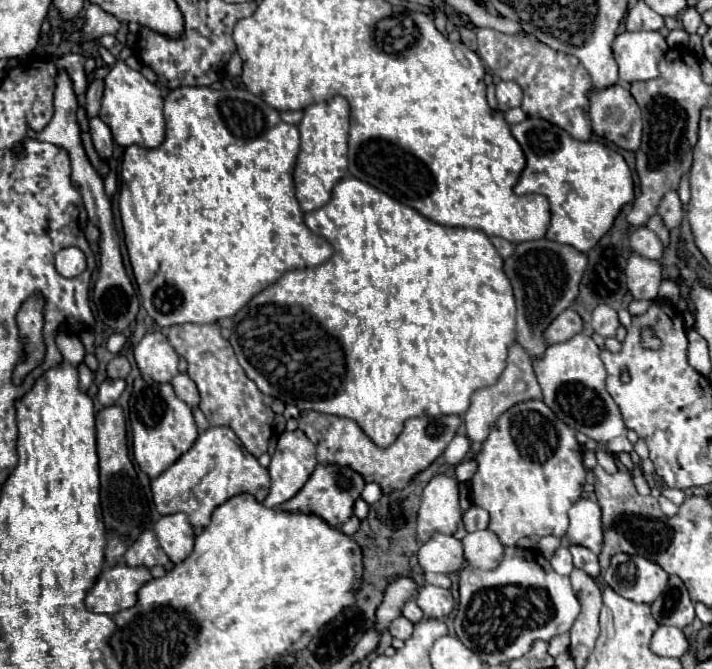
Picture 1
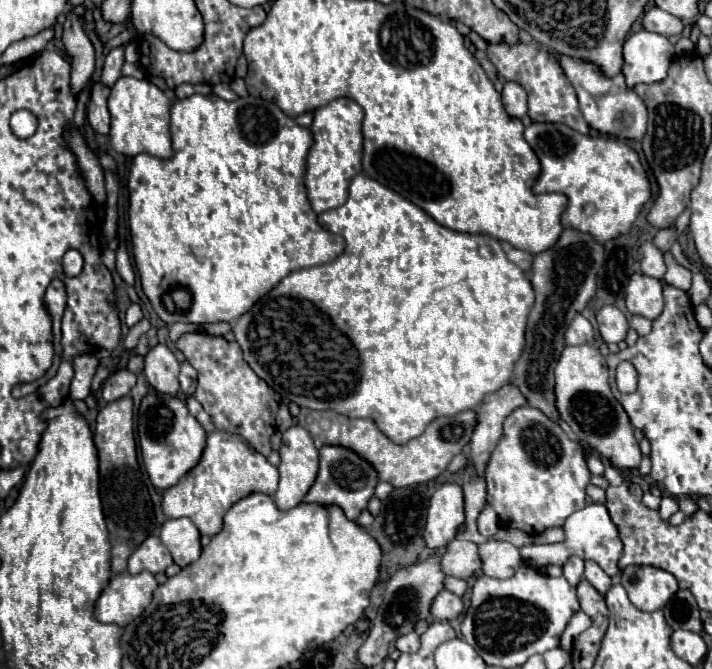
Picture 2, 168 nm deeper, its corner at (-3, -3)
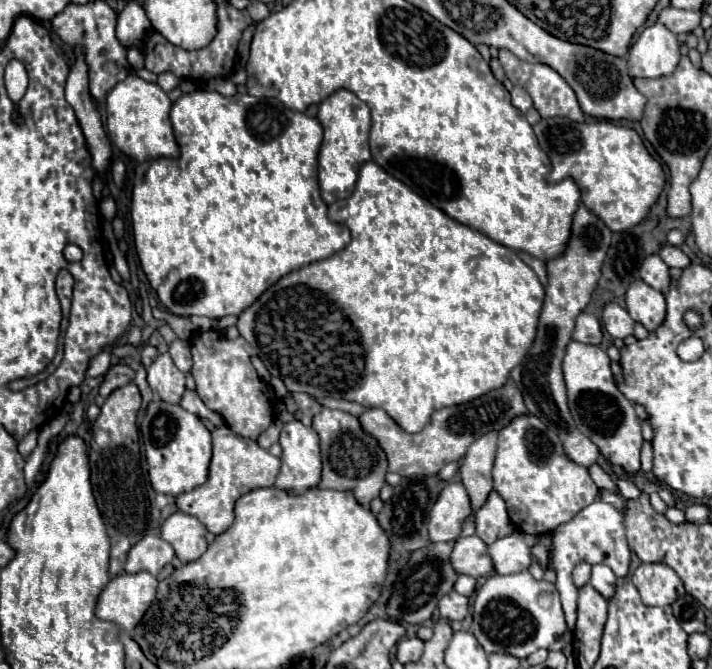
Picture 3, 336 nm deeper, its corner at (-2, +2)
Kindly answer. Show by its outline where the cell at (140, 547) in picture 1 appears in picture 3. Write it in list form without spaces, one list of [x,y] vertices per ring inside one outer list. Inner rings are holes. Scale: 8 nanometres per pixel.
[[[144,535],[130,551],[126,561],[126,573],[150,571],[158,575],[164,565],[168,565],[174,557],[174,549],[160,535]]]

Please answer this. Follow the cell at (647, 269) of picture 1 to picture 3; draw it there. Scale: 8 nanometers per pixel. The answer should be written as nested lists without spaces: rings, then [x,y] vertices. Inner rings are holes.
[[[634,281],[626,291],[626,309],[636,323],[642,323],[648,331],[662,325],[666,317],[666,301],[660,291],[654,291],[642,281]]]

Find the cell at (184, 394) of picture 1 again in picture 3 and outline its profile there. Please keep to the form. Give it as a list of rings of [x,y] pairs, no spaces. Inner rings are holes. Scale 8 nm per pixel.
[[[174,339],[170,343],[170,357],[174,361],[174,365],[182,371],[188,373],[192,367],[192,355],[190,355],[190,343],[182,341],[182,339]]]

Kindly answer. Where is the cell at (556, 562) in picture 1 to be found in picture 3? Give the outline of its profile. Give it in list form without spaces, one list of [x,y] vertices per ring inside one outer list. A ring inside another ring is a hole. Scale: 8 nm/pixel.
[[[578,563],[578,567],[574,569],[574,585],[576,587],[582,587],[590,581],[590,571],[592,571],[592,565],[590,563]]]

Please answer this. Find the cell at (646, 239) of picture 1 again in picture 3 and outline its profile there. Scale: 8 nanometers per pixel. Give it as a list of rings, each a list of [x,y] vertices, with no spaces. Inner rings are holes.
[[[650,255],[650,259],[646,259],[646,263],[642,263],[640,277],[644,283],[648,283],[650,287],[654,287],[660,293],[666,293],[670,289],[668,265],[658,255]]]

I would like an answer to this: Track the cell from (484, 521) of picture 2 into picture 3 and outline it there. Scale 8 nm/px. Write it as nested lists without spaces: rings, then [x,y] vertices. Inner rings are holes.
[[[492,491],[488,495],[488,501],[484,503],[484,507],[480,507],[474,513],[474,521],[476,521],[476,535],[488,545],[494,543],[496,539],[502,539],[514,533],[514,525],[508,517],[506,503],[498,495],[498,491]]]

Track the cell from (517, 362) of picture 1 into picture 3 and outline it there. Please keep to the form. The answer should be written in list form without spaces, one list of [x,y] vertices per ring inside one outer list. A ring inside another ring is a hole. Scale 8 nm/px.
[[[490,431],[482,435],[478,441],[474,441],[468,447],[466,457],[460,461],[460,479],[470,495],[473,513],[466,519],[464,531],[461,536],[470,536],[475,533],[474,513],[478,511],[490,491],[492,491],[492,463],[494,463],[494,453],[496,453],[496,431]]]

